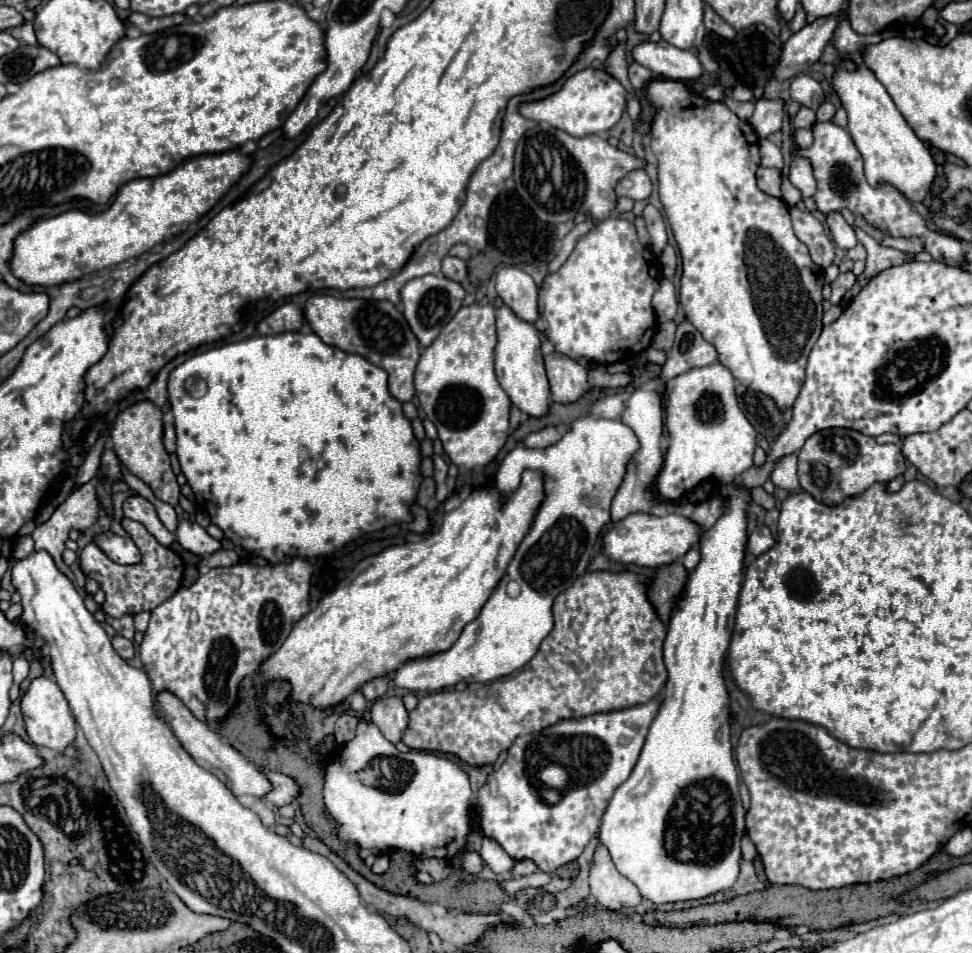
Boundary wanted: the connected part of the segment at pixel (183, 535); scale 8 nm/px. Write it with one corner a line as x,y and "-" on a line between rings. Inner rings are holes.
189,520
179,522
175,534
177,534
179,544
181,544
185,550
189,550
189,552
193,552
193,554
197,554
197,556
213,554
213,552
217,552
217,550
221,548
221,542
215,540
215,538
211,538
211,536
207,534
207,530
201,528
197,522
189,522

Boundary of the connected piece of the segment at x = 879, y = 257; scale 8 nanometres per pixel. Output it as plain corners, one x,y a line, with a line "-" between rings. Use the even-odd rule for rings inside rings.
842,209
841,214
845,220
853,226
855,232
857,232
857,240
865,246
867,250
867,268
865,272
857,278
855,286
843,296
843,302
847,304
873,276
877,276
881,270
889,268
889,266
895,266
895,264
903,264
907,260
923,260
923,262
931,262
933,256
929,252
923,252
923,254
917,254
917,256
909,256
909,254
903,254
899,250
893,250
893,248
885,248
881,246
877,240
873,240
869,234
865,234
861,228
858,228
854,223
854,215
848,209

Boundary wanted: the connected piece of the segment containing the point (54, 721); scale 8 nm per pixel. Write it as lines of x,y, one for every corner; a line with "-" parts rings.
45,676
33,678
29,688
25,690
25,694
21,698
21,712
23,712
29,740
33,744
45,746
51,750
59,750
59,752
63,752
69,744
73,744
73,740
75,740
75,718
69,714
69,704
67,704
67,700
65,700
65,696
63,696
63,692
55,680
45,678

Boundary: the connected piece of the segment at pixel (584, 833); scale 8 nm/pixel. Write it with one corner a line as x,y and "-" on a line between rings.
651,700
625,710
561,720
541,732
519,736
509,748
509,756
503,766
493,770
477,790
475,804
479,806
479,824
483,834
499,842
511,858
529,858
543,872
555,872
559,866
577,860
589,840
599,832
601,816
605,814
615,788
629,778
659,706
661,702

